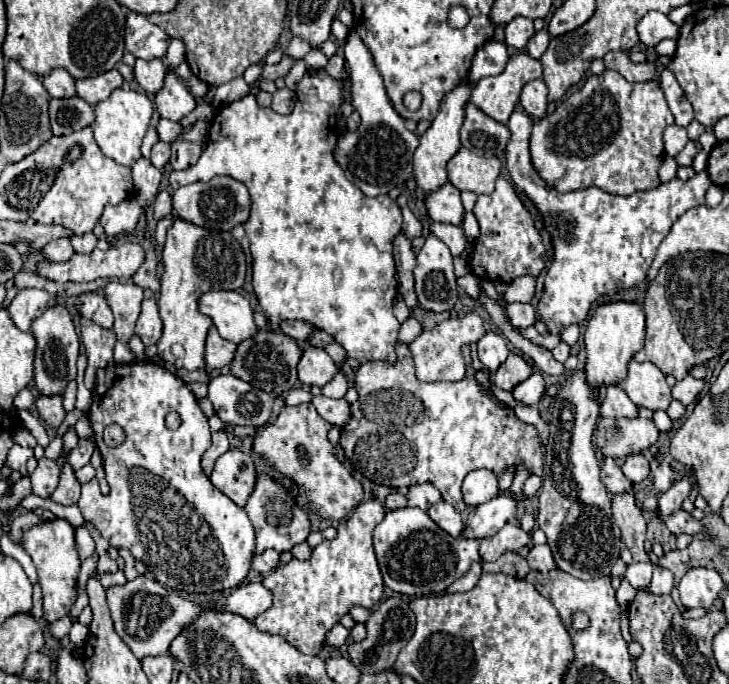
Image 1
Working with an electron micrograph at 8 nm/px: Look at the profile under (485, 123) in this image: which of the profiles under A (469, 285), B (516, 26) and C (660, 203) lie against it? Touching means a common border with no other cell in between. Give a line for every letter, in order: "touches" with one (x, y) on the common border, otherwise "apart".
A: apart
B: apart
C: touches (508, 140)

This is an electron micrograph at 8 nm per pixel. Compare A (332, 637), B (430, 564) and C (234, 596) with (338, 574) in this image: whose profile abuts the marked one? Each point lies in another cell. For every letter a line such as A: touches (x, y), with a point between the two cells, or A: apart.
A: touches (326, 633)
B: touches (375, 553)
C: touches (272, 600)

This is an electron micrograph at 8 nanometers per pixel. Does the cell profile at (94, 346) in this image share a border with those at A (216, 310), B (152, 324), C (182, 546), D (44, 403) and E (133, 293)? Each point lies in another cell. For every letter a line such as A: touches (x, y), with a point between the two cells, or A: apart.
A: apart
B: apart
C: touches (97, 371)
D: apart
E: touches (114, 345)

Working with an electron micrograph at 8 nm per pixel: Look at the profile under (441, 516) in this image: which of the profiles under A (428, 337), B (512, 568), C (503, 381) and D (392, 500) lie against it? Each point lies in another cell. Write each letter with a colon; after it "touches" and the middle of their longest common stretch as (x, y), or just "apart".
A: apart
B: apart
C: apart
D: apart

